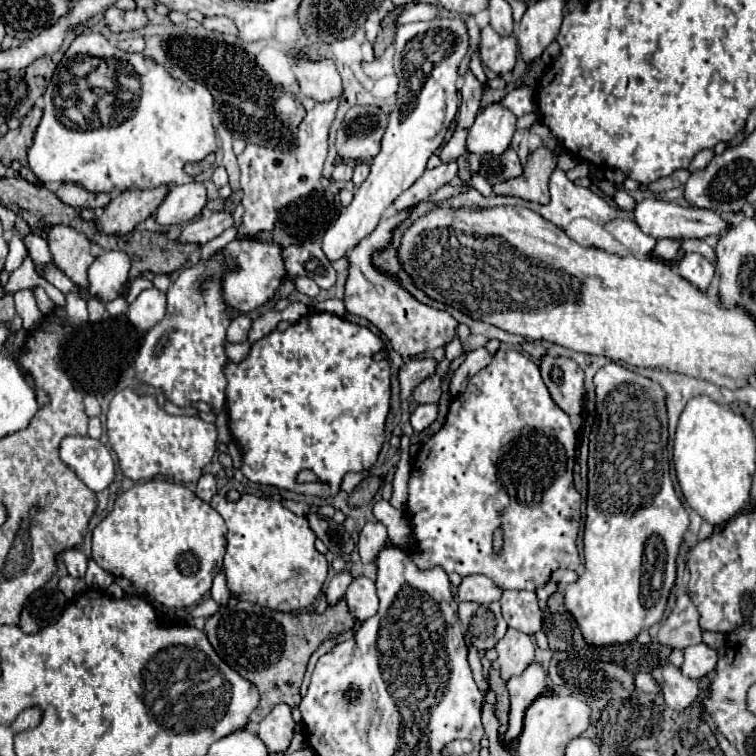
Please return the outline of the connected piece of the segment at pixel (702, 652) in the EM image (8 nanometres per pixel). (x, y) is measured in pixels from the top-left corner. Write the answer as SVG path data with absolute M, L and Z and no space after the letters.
M699 643L685 649L685 661L681 673L691 679L701 679L707 673L711 673L715 665L717 665L717 651L705 643Z

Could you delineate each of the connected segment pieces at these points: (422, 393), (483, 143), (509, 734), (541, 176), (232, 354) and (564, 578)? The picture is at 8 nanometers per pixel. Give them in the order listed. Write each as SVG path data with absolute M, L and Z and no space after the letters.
M431 375L429 379L421 381L415 389L413 389L413 399L423 405L423 403L437 403L441 397L441 377L439 375Z
M499 103L485 107L467 135L467 151L475 155L503 155L515 133L515 115Z
M531 663L523 675L513 677L507 681L509 697L511 697L511 711L509 711L509 729L505 731L505 743L511 743L519 737L523 729L523 715L525 709L545 691L545 679L539 663Z
M541 147L529 155L529 161L523 169L523 175L517 179L509 179L493 187L495 195L511 195L521 197L533 203L549 203L549 177L557 167L557 157L547 149Z
M245 341L245 343L225 343L225 353L227 353L227 357L231 359L231 361L235 361L235 363L239 363L241 359L245 359L245 355L249 353L249 347L251 347L251 343L249 341Z
M558 569L552 573L551 581L557 583L559 589L565 590L569 583L578 579L578 574L571 570Z

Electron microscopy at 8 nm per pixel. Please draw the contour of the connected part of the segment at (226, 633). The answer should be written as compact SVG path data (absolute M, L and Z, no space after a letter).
M231 601L227 607L221 607L205 623L205 635L213 649L233 667L239 675L257 685L261 693L259 707L249 717L251 723L259 723L277 703L289 703L297 707L301 703L299 687L313 651L325 641L349 631L355 625L353 615L349 613L345 601L339 601L335 607L327 607L323 615L303 611L303 613L279 613L265 607Z

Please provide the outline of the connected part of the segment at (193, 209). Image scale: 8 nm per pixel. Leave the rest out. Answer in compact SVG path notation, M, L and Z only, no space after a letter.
M191 181L187 185L175 185L161 207L155 213L159 225L187 223L201 213L207 203L207 189L203 183Z

